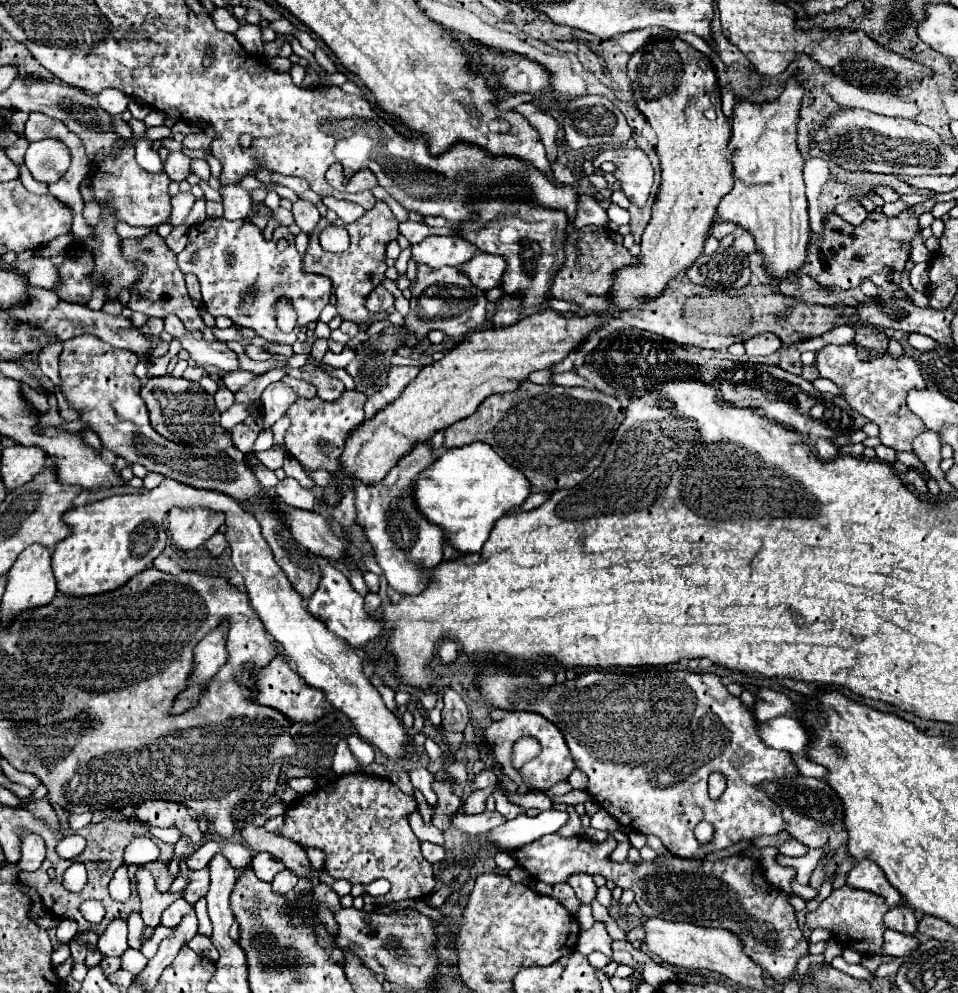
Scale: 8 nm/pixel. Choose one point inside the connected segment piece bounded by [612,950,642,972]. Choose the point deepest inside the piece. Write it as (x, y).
(622, 957)

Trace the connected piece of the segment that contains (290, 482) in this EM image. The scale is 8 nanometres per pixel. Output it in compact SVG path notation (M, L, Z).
M296 478L280 480L276 486L276 492L288 506L294 506L294 508L316 510L316 506L320 504L320 500L314 496L314 492L308 488L302 488Z

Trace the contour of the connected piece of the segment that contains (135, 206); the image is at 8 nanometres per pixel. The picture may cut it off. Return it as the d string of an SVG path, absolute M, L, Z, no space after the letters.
M124 148L112 160L104 160L104 164L96 164L90 172L92 186L96 188L96 196L112 196L112 204L116 204L116 216L118 220L130 224L130 226L158 226L162 222L168 222L170 218L170 194L168 184L170 178L160 172L152 174L140 168L134 160L134 148Z

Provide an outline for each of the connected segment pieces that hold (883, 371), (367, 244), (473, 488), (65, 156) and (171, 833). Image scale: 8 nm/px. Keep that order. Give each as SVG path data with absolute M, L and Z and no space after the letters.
M854 342L844 346L828 344L816 354L816 368L820 370L822 378L832 380L842 390L842 398L852 410L880 426L878 438L884 446L890 446L896 452L912 452L912 440L926 432L924 422L914 416L906 404L910 390L926 390L920 364L908 354L894 358L890 352L874 352L870 360L860 360L858 352L860 350Z
M380 200L376 202L376 206L372 210L368 210L360 220L352 222L352 224L344 224L344 228L348 230L350 234L350 248L346 252L340 252L340 254L334 254L334 252L326 252L322 246L320 246L320 232L324 228L328 228L330 222L328 220L320 220L316 232L312 232L310 236L310 244L308 244L308 250L304 254L304 270L306 272L314 272L314 274L322 274L322 276L328 276L332 280L332 286L334 286L334 294L338 298L338 314L342 316L342 320L350 320L358 326L362 324L374 324L376 320L386 320L386 312L382 314L372 314L368 308L366 308L366 300L368 300L368 294L380 284L380 280L384 278L384 270L386 270L386 262L384 262L384 244L388 244L390 240L394 240L398 236L398 220L394 218L390 206Z
M474 442L464 448L452 448L446 450L430 468L426 468L418 478L416 478L416 500L420 504L420 510L428 520L444 528L444 534L450 538L452 546L458 552L480 552L484 542L488 540L488 534L498 518L504 514L518 510L524 500L532 494L528 478L518 472L518 468L510 466L504 458L500 458L488 444L484 442Z
M46 138L40 142L32 142L26 150L24 160L36 180L52 184L68 170L70 150L64 142Z
M130 816L129 820L131 822L135 822L139 825L145 826L147 829L149 829L152 832L152 834L156 838L162 840L163 842L175 844L176 840L178 840L178 838L180 838L179 830L177 827L159 828L159 827L153 826L147 822L140 821L137 818L135 818L134 816Z

